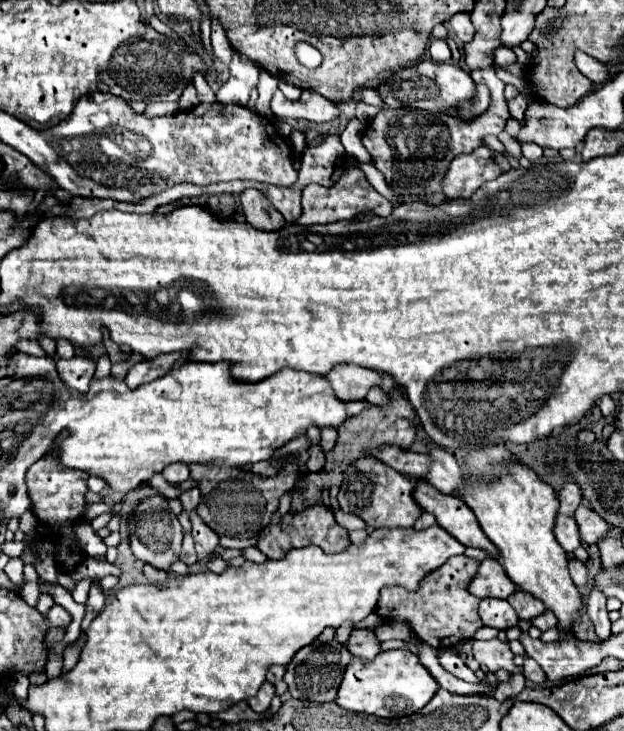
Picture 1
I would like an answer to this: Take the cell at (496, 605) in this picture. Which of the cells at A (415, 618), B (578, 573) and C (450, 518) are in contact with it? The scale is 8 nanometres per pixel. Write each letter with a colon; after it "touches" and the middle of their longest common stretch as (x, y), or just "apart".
A: touches (479, 614)
B: apart
C: apart

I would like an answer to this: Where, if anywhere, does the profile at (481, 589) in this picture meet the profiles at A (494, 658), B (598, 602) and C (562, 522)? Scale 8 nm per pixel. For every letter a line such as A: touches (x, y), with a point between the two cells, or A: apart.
A: apart
B: apart
C: apart

